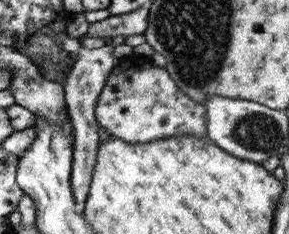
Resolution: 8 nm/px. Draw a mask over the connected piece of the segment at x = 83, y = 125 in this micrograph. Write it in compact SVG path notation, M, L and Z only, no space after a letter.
M124 35L111 38L103 47L87 49L81 45L79 38L56 37L54 42L68 53L76 53L76 63L72 71L67 73L67 80L63 84L66 93L66 106L69 119L73 125L73 164L71 171L71 188L76 203L76 213L82 214L88 199L89 187L97 158L99 148L100 131L99 123L95 118L95 107L98 99L103 93L103 87L108 85L107 77L114 71L120 61L114 56L113 50L116 46L125 42Z

